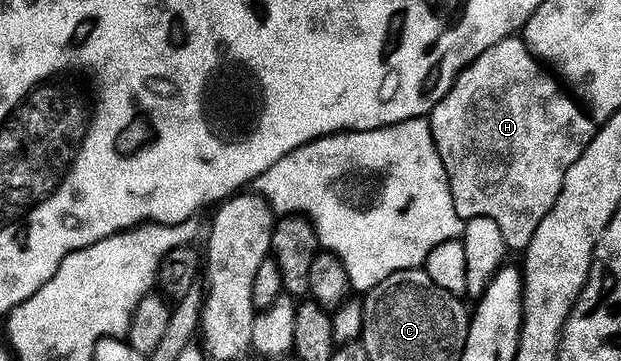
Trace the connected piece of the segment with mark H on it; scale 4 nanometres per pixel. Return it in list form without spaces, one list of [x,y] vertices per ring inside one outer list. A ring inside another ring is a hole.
[[[521,37],[491,45],[491,49],[462,67],[451,89],[447,89],[427,118],[433,144],[447,173],[455,213],[463,220],[491,218],[499,225],[509,249],[523,249],[529,244],[535,229],[539,229],[539,221],[555,205],[567,169],[579,161],[579,153],[587,149],[595,130],[580,102],[525,48]]]

